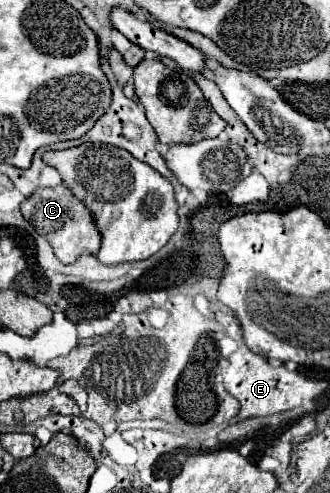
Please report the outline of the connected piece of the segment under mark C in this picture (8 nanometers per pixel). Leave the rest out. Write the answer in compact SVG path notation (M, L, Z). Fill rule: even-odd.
M60 185L54 189L38 189L20 205L20 211L24 219L52 245L56 257L62 263L74 263L84 253L90 255L98 253L100 239L98 239L98 229L90 219L90 211L86 211L86 207L70 195L68 187Z

